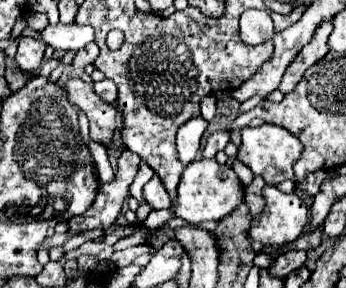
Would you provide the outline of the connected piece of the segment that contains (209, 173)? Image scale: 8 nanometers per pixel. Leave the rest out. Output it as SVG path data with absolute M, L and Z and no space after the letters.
M200 159L192 161L180 179L178 185L178 203L172 205L176 217L186 219L188 223L202 223L202 221L220 221L230 215L238 205L244 203L246 185L234 173L230 165L220 165L216 159Z

